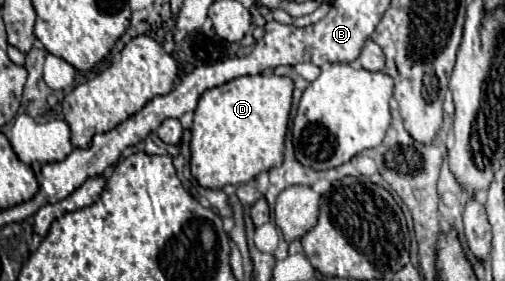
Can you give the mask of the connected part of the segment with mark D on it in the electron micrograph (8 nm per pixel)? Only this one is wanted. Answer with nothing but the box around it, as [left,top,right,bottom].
[190,73,294,189]

